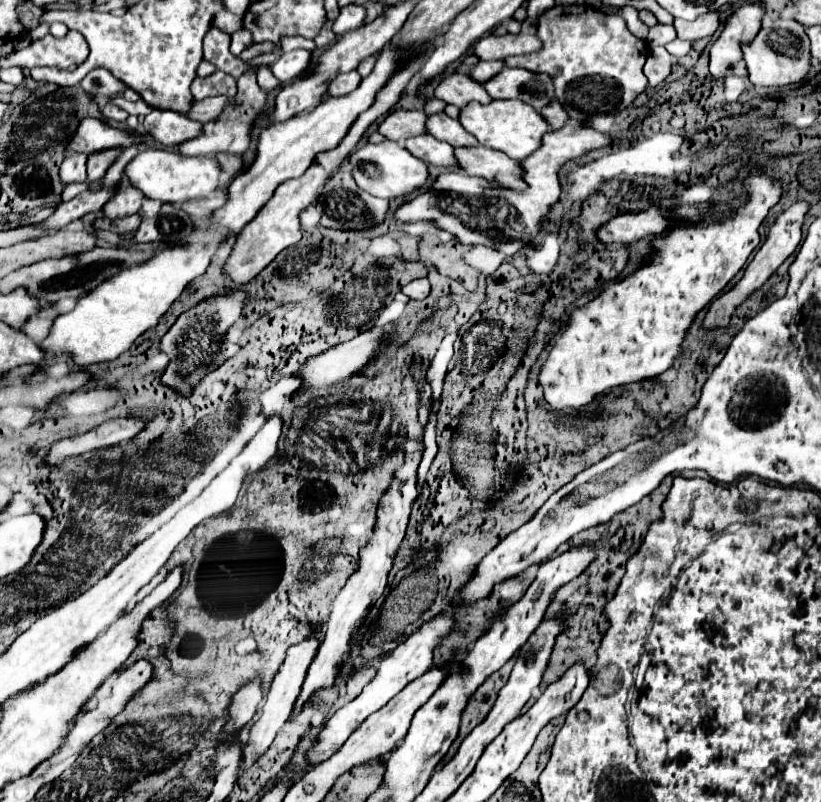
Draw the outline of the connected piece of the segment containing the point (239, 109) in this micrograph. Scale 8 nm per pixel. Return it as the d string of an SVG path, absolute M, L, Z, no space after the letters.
M249 68L247 72L243 72L237 78L239 84L239 92L235 96L235 104L233 106L225 106L225 110L219 114L219 118L203 124L203 130L199 136L185 140L177 146L177 152L183 156L209 156L209 154L217 154L217 152L229 152L229 154L243 154L249 148L251 142L251 128L253 128L253 120L257 118L257 114L263 110L267 94L257 86L255 80L255 68Z

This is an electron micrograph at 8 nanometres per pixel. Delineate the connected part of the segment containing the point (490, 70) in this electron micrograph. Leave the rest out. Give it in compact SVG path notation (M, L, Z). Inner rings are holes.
M503 60L477 62L477 64L475 64L475 68L471 70L471 78L483 84L483 80L489 80L489 78L491 78L491 76L495 76L497 72L501 72L501 70L503 70L503 66L505 66L505 64L503 64Z

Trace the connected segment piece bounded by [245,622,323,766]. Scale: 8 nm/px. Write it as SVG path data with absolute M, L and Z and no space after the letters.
M321 622L311 624L311 632L313 632L313 634L307 636L301 644L295 644L295 646L291 646L291 648L287 650L287 656L285 656L285 660L283 660L279 672L275 674L275 678L273 678L273 682L271 682L267 700L265 700L265 704L263 704L263 708L261 708L261 712L259 712L259 716L257 716L257 720L255 720L255 724L251 726L249 736L253 738L253 742L247 746L247 752L245 752L245 766L251 766L251 764L255 762L255 760L251 758L253 746L257 746L259 754L263 754L263 752L271 746L271 742L273 742L277 730L289 720L289 716L291 716L291 712L293 712L293 706L295 706L295 700L297 700L297 696L299 696L299 692L301 692L301 686L303 686L303 680L305 680L307 668L309 668L309 664L313 662L313 658L315 658L315 654L317 654L317 648L319 648L319 644L321 644L321 626L323 626Z

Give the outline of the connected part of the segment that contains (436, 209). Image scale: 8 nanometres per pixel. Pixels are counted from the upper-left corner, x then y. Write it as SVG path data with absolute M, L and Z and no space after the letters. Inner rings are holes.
M575 122L555 132L547 132L541 140L541 146L531 156L521 160L521 178L527 184L527 190L509 190L499 186L497 182L487 182L485 178L471 178L461 172L445 172L439 174L425 192L393 210L393 216L397 222L429 220L439 230L449 232L457 242L465 246L483 244L511 258L515 252L525 248L531 238L539 234L541 220L549 212L551 204L559 200L561 184L557 170L567 160L579 158L589 150L603 146L611 146L611 138L607 134L583 128L581 122ZM477 188L483 190L481 196L477 194ZM487 190L493 192L497 198L487 198Z

